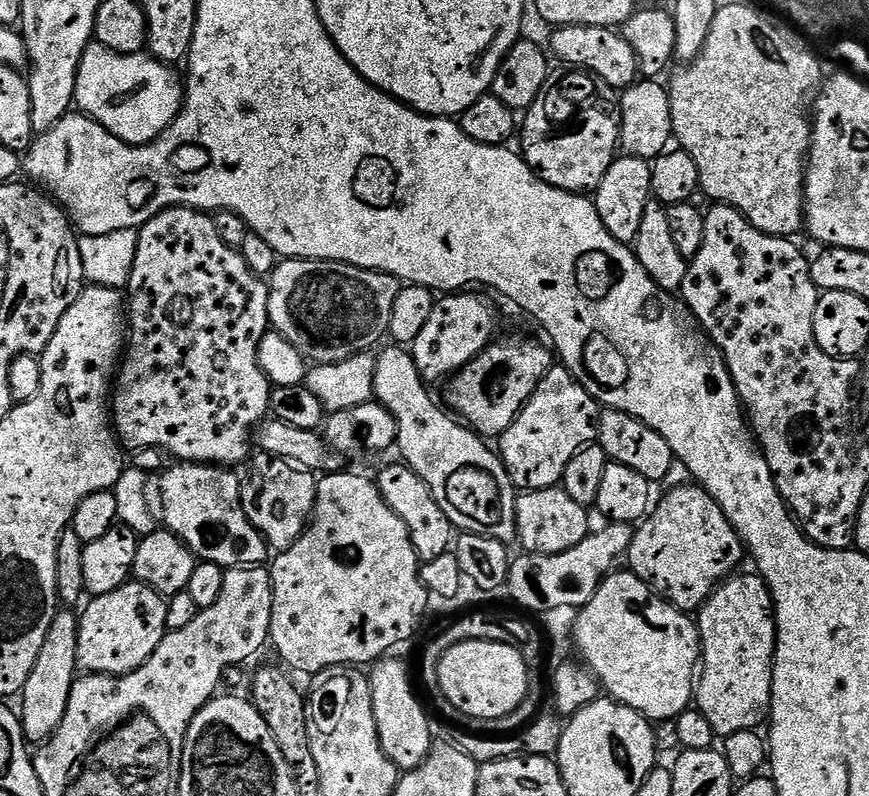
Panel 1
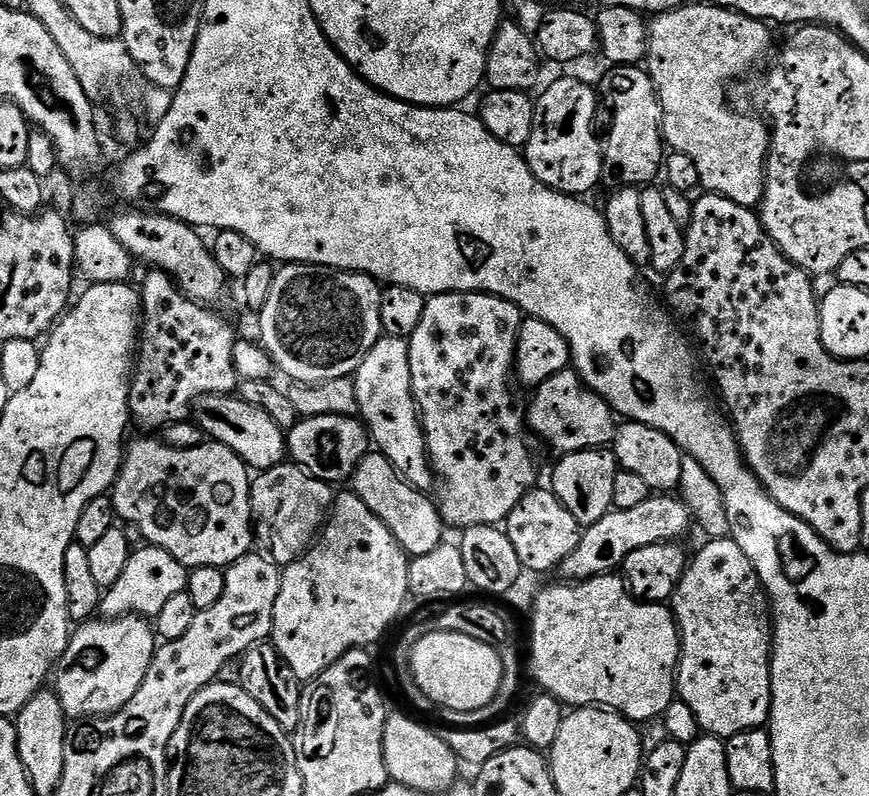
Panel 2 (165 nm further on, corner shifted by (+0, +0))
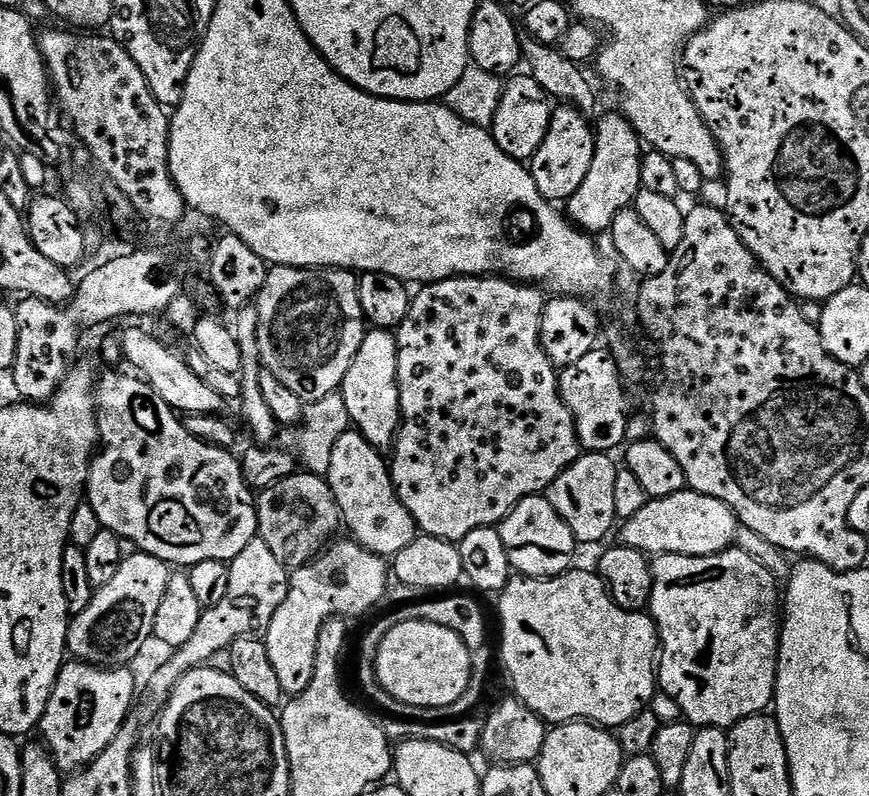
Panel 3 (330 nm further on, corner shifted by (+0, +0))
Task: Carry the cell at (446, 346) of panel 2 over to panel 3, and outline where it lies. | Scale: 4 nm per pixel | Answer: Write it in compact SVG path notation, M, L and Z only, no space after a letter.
M499 274L491 276L455 276L452 280L439 280L436 284L423 285L413 295L410 314L406 322L395 329L398 346L398 390L400 391L400 430L396 433L394 449L390 454L392 485L398 498L414 518L417 529L425 536L439 540L459 542L470 534L470 530L491 528L518 506L528 496L547 493L548 488L579 456L582 455L580 439L576 433L574 418L560 393L560 378L557 368L550 362L540 341L542 310L545 293L531 284L521 284Z

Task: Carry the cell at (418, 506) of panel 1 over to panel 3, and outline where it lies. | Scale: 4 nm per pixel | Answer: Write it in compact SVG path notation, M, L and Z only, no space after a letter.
M350 430L334 442L326 479L340 508L343 527L352 531L349 532L351 539L376 556L391 558L416 540L418 529L410 510L402 506L392 485L389 461L380 456L383 456L381 449L366 442L359 432Z

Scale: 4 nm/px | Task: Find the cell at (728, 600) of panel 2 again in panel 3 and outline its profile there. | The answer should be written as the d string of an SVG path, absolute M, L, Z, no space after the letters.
M735 546L727 548L725 552L719 552L713 556L657 556L651 561L652 565L652 596L648 599L647 611L650 613L653 622L656 623L656 632L660 636L660 646L658 649L658 688L659 691L666 693L670 698L674 698L674 702L678 702L683 719L687 723L695 726L697 729L701 728L722 728L730 730L738 722L742 722L751 716L758 716L767 713L773 707L776 699L776 667L780 661L780 629L782 627L782 592L778 587L776 577L770 574L770 570L766 570L766 566L762 566L762 562L758 562L754 558L750 558L750 554L746 554L742 549Z

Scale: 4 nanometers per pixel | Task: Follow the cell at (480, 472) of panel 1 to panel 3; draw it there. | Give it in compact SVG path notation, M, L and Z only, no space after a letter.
M372 328L365 331L362 346L346 378L338 389L346 402L348 419L355 431L366 438L375 448L388 450L395 445L396 433L400 430L400 391L398 390L398 346L395 335L387 328Z

